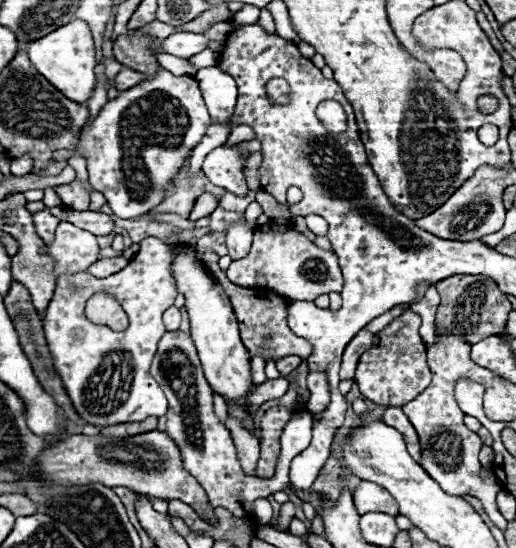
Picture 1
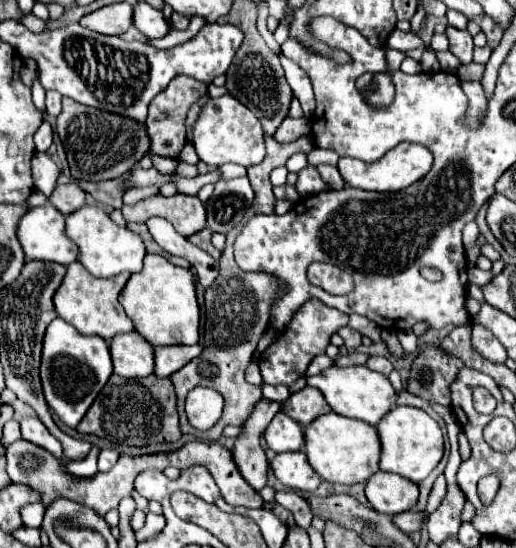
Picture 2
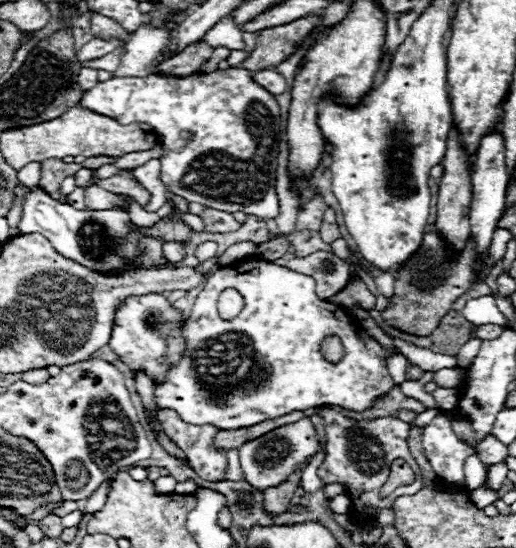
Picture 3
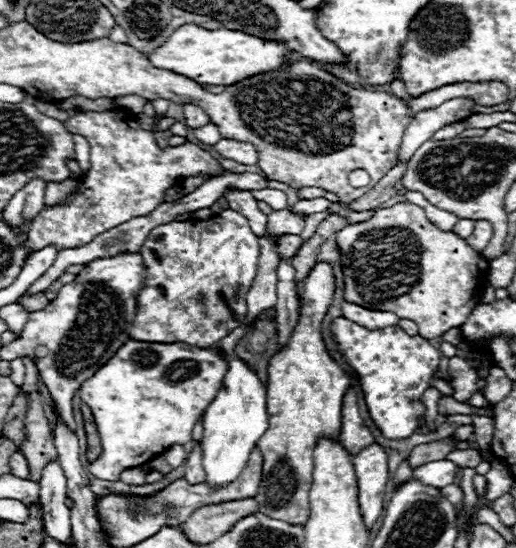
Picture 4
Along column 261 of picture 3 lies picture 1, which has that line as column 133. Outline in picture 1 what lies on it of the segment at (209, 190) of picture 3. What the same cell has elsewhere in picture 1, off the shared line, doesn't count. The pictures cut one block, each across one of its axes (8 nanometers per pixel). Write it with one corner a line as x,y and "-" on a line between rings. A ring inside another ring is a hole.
158,68
152,78
108,100
98,116
82,128
78,144
72,150
54,152
54,162
66,162
78,154
84,156
88,180
94,190
106,196
112,212
120,218
136,218
166,198
170,182
200,138
204,138
208,126
210,116
196,80

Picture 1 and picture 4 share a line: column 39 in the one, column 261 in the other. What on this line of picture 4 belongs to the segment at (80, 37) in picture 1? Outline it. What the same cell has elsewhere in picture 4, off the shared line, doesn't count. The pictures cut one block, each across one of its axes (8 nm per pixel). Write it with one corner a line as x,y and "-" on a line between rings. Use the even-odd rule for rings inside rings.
184,24
172,32
166,44
158,46
152,54
148,54
148,60
156,68
182,74
190,80
196,80
198,84
230,86
248,76
254,76
256,72
278,68
282,64
282,56
292,56
292,54
294,52
280,42
262,40
238,30
228,30
228,28
206,30
196,24

